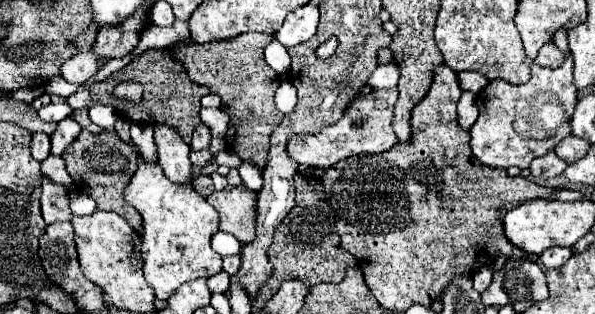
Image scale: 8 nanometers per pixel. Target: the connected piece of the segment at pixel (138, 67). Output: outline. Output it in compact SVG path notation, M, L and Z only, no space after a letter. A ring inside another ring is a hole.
M147 50L143 54L139 54L137 58L133 58L125 68L121 68L119 72L111 74L105 82L97 82L89 88L91 94L91 105L103 104L112 106L119 116L125 116L131 122L143 122L143 124L167 124L171 128L177 130L179 136L183 136L183 140L189 144L193 130L201 124L199 118L199 110L201 104L199 100L209 94L207 86L195 84L189 80L187 72L181 68L179 62L175 62L165 50ZM125 80L133 80L133 82L141 82L143 84L143 98L141 102L129 102L129 100L115 100L111 98L111 92L117 84L125 82Z

